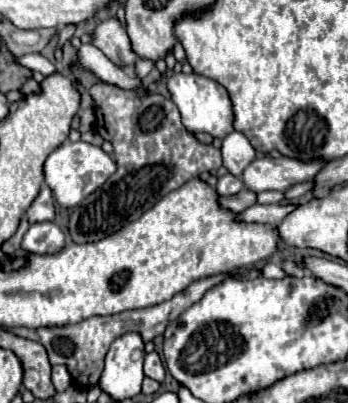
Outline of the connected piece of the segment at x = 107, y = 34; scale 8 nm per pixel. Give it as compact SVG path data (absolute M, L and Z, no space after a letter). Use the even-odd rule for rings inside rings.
M109 18L97 24L97 28L93 30L95 40L93 44L117 66L125 66L125 64L135 64L137 62L137 54L131 48L129 36L125 32L125 28L119 24L117 18Z

